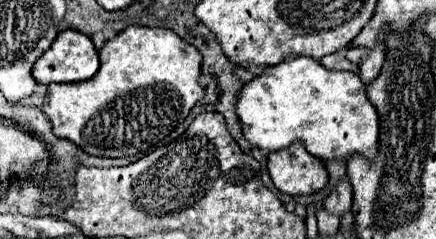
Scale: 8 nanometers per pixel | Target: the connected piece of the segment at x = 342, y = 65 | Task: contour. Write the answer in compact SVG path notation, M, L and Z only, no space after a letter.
M338 51L336 55L328 55L328 57L320 59L320 63L322 63L326 69L336 69L336 71L352 71L352 73L358 73L358 67L356 67L354 63L350 63L342 51Z

